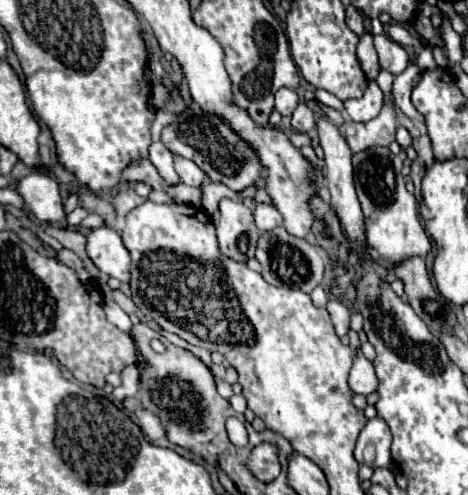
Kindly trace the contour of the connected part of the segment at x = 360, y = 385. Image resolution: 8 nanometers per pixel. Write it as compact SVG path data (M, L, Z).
M349 331L349 339L351 339L351 349L355 349L355 363L349 375L349 387L353 393L361 393L361 395L369 395L377 389L377 377L375 377L375 369L371 365L371 361L367 361L363 357L363 353L359 351L359 337L355 331Z

